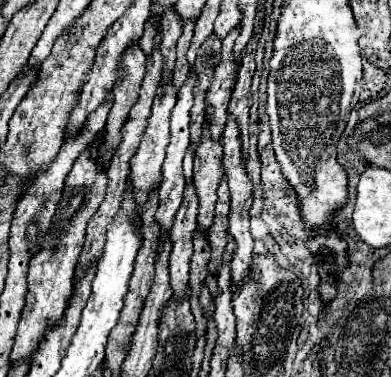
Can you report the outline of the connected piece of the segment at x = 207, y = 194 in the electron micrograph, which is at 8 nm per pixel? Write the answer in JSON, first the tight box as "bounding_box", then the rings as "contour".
{"bounding_box":[192,124,222,234],"contour":[[[208,124],[202,128],[202,140],[194,156],[194,176],[192,184],[196,188],[196,196],[200,200],[198,210],[198,232],[206,234],[206,230],[214,222],[214,204],[216,204],[216,188],[222,180],[220,174],[220,142],[212,142],[208,138]]]}

